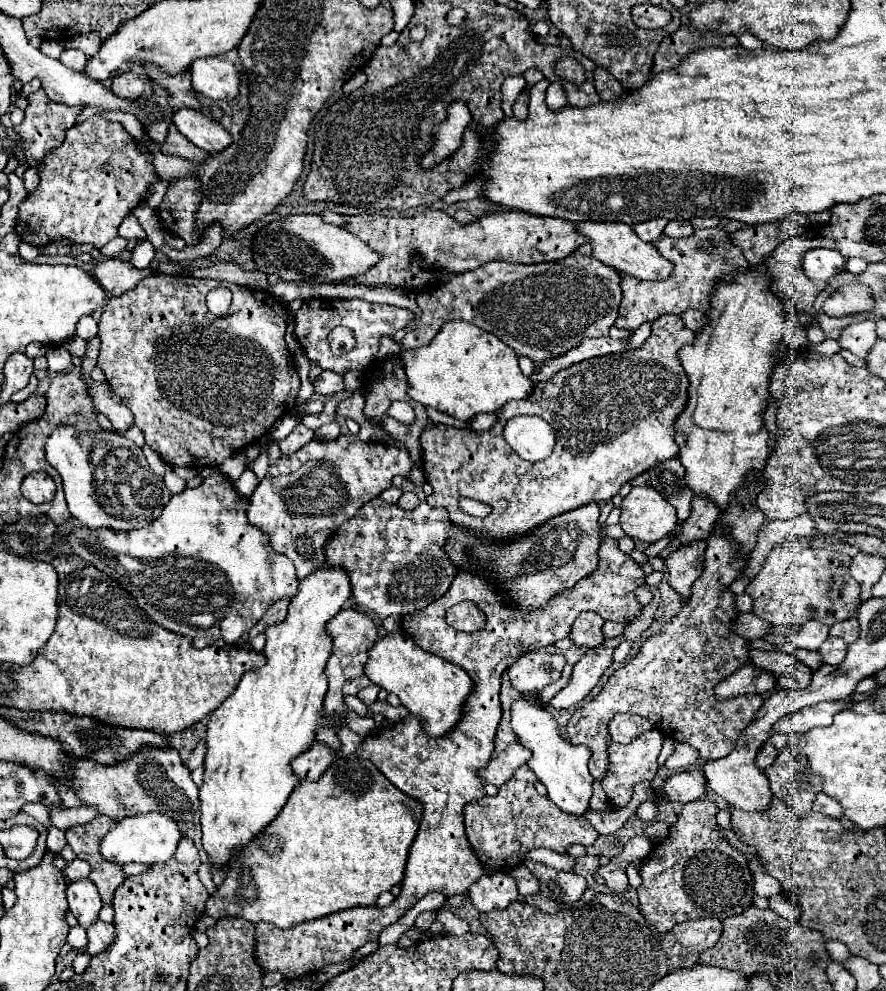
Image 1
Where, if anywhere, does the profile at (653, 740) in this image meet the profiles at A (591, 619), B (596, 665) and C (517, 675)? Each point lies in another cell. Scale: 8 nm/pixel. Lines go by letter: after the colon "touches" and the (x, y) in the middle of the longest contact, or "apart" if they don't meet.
A: apart
B: apart
C: apart

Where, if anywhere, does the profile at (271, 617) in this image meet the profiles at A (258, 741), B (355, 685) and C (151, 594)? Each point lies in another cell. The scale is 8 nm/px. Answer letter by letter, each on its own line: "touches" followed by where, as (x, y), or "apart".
A: touches (285, 618)
B: apart
C: touches (271, 605)

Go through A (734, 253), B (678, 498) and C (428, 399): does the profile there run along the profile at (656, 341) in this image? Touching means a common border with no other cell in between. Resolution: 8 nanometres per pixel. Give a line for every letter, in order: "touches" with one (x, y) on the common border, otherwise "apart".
A: touches (665, 313)
B: touches (653, 466)
C: touches (518, 399)

